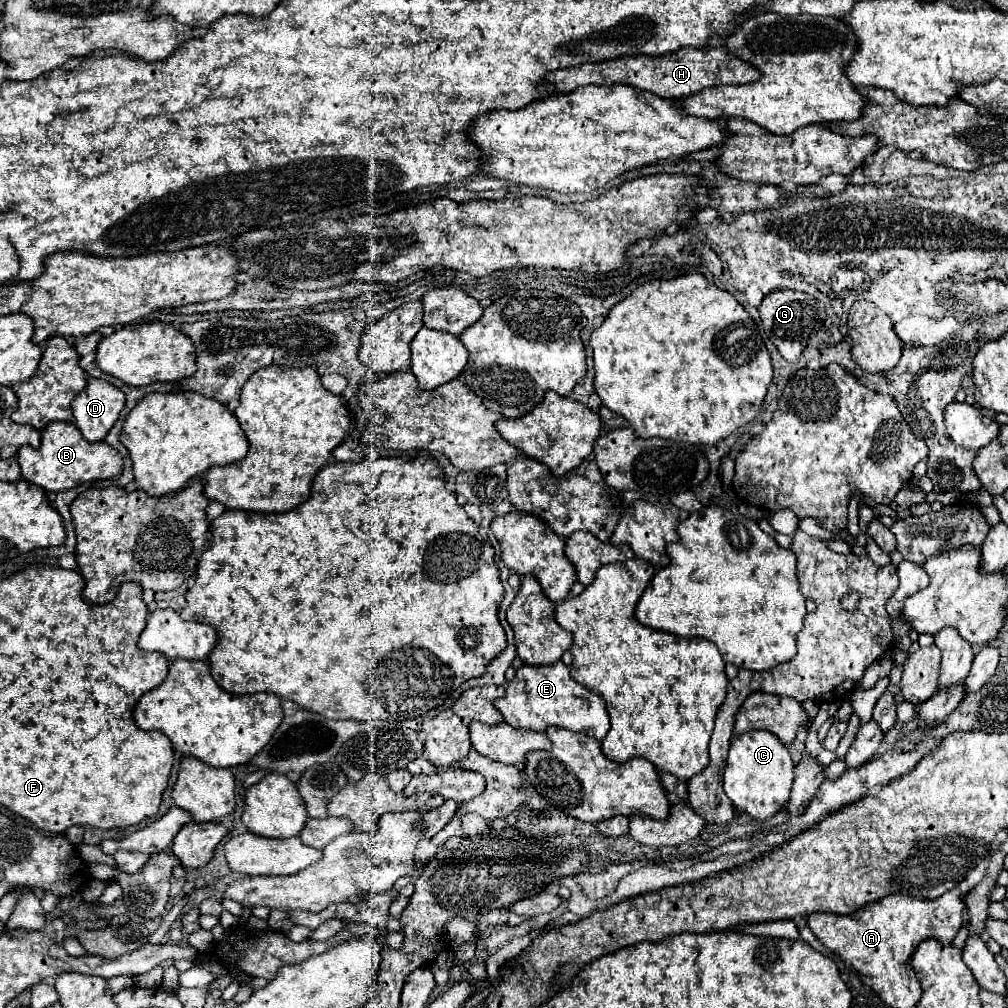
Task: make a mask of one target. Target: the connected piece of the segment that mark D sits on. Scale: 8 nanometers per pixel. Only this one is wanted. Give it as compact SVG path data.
M87 379L87 387L73 399L75 425L87 441L103 441L125 407L125 393L101 379Z

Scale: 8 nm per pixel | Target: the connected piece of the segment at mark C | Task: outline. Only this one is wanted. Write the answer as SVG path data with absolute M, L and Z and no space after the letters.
M747 731L733 737L723 769L723 789L739 811L745 811L755 819L773 817L787 803L793 777L791 755L771 731Z

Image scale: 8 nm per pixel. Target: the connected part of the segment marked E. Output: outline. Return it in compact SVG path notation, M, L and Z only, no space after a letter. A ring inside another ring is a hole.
M563 661L541 667L523 665L521 669L517 669L513 681L507 685L505 697L495 699L493 703L503 713L505 723L529 731L545 731L549 725L559 725L569 731L593 735L597 741L601 741L611 727L605 701L599 697L597 691L579 685L571 677L569 667Z

